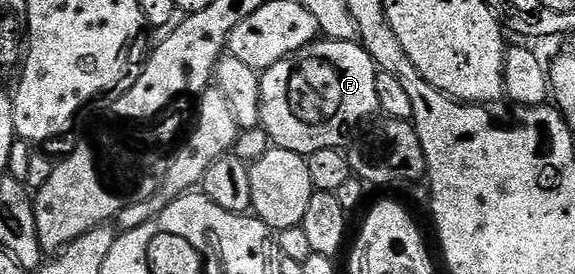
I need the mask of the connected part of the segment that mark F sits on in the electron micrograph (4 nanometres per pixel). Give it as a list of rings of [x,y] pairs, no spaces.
[[[327,39],[313,41],[305,49],[283,57],[269,69],[263,70],[260,79],[260,94],[262,95],[260,124],[263,132],[268,132],[268,137],[272,140],[269,142],[275,148],[294,151],[301,155],[322,151],[322,147],[341,148],[349,140],[353,130],[357,128],[355,125],[359,121],[367,122],[373,116],[371,113],[377,112],[377,72],[378,66],[372,60],[372,56],[365,51],[363,45],[356,41],[329,41]]]

